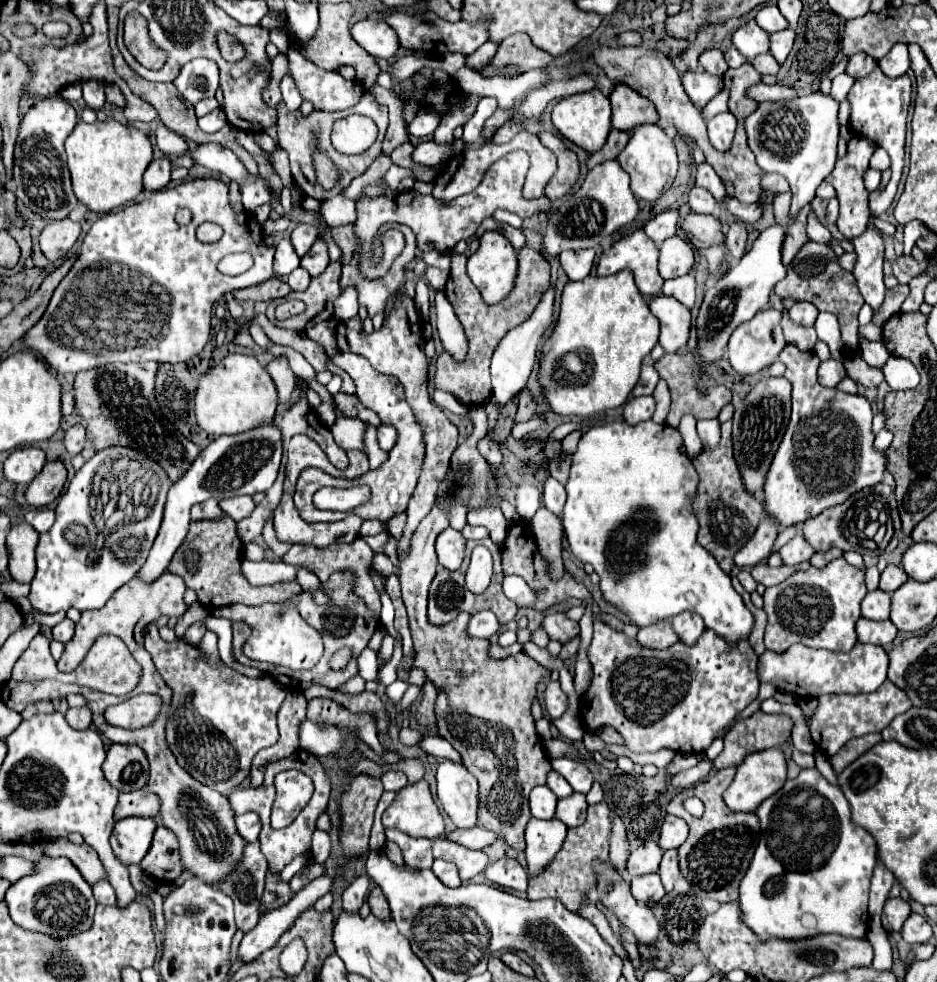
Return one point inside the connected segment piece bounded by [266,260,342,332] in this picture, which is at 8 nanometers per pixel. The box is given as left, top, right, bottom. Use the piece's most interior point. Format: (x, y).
(320, 296)

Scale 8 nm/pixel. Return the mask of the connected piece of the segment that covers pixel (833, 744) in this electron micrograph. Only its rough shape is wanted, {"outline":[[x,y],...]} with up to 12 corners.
{"outline":[[886,680],[872,694],[824,694],[810,722],[832,758],[912,708]]}

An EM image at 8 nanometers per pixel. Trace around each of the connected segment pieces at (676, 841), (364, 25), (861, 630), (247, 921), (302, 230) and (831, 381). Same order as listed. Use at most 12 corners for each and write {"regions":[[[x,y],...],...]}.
{"regions":[[[666,816],[660,848],[678,848],[688,838],[682,818]],[[366,18],[352,38],[372,56],[390,58],[398,36],[384,20]],[[890,620],[856,622],[858,642],[888,646],[898,630]],[[246,844],[244,858],[220,882],[234,900],[236,928],[258,924],[268,866],[260,844]],[[300,224],[290,240],[298,256],[304,256],[318,238],[314,226]],[[842,360],[822,362],[820,384],[828,388],[846,376]]]}

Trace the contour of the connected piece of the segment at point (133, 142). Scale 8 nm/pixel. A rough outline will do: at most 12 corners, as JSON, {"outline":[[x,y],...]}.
{"outline":[[114,118],[66,138],[76,198],[108,214],[142,192],[144,132]]}

